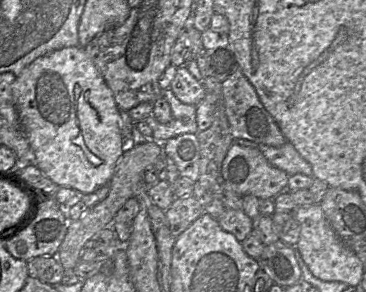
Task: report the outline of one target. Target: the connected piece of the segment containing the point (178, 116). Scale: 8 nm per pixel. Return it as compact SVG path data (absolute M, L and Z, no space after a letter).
M170 88L163 90L163 96L170 104L172 119L166 124L160 123L153 114L143 121L153 130L154 140L168 140L184 133L198 132L196 106L181 102Z

